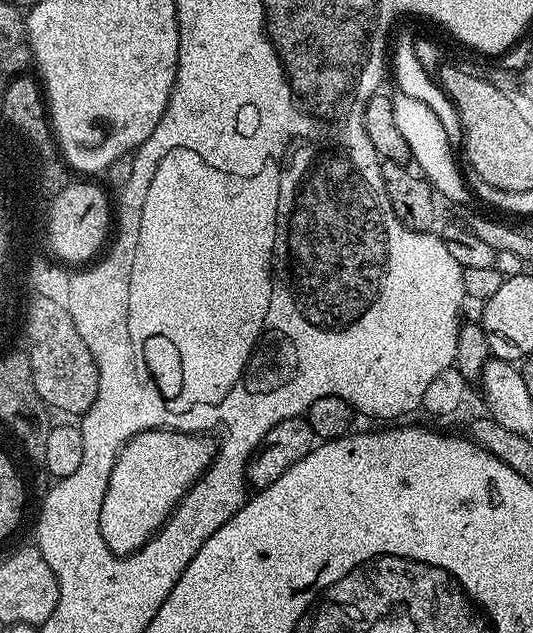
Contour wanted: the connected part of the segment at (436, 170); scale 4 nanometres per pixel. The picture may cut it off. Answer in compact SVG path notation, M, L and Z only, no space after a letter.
M403 92L394 93L392 100L394 118L401 134L404 135L405 142L409 145L412 163L419 166L418 171L441 198L443 196L455 204L467 203L469 190L458 171L459 168L454 158L455 149L449 144L449 138L447 138L441 122L437 119L437 115L427 104L407 96Z

